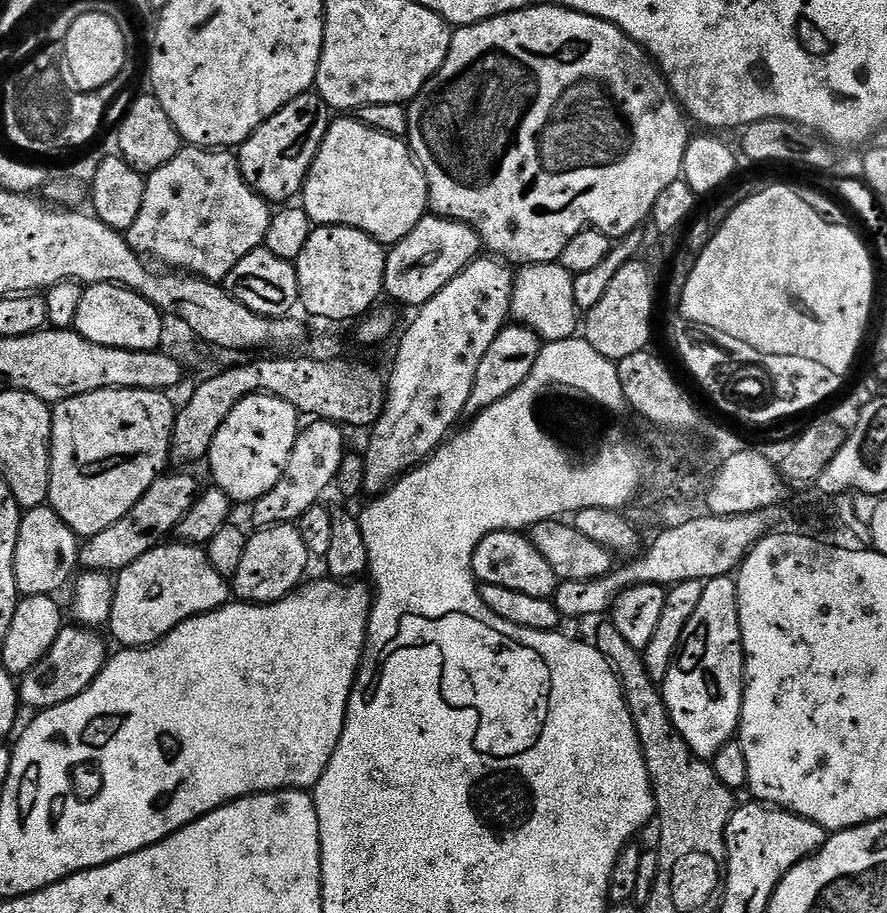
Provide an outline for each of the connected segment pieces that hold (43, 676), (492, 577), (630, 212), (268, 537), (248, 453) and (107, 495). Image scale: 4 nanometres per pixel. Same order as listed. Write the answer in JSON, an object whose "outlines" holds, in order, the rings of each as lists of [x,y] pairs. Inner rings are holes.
{"outlines":[[[[79,626],[61,627],[54,646],[38,661],[34,671],[25,672],[18,684],[20,703],[25,709],[43,710],[53,708],[62,702],[70,702],[78,698],[98,678],[104,669],[106,655],[104,644],[95,631]]],[[[495,532],[474,550],[472,555],[472,575],[480,584],[504,586],[506,590],[518,590],[518,594],[530,594],[530,598],[552,598],[558,581],[554,570],[533,547],[527,535],[517,532]]],[[[536,2],[530,8],[518,8],[477,24],[457,27],[452,32],[446,60],[426,82],[424,89],[407,105],[406,111],[406,143],[424,172],[429,209],[446,220],[457,220],[468,225],[480,237],[481,245],[492,251],[489,253],[493,257],[513,260],[508,262],[516,266],[559,261],[562,250],[566,250],[566,242],[570,242],[574,234],[588,228],[606,234],[609,238],[628,236],[637,231],[641,227],[640,223],[643,220],[645,223],[651,217],[654,202],[658,202],[658,194],[662,194],[662,190],[666,190],[666,186],[675,180],[681,179],[682,158],[690,139],[689,121],[685,113],[676,103],[667,80],[660,75],[660,69],[649,59],[644,49],[610,22],[588,16],[585,12],[575,12],[572,8],[560,8],[555,2]]],[[[295,523],[275,524],[272,528],[262,528],[253,533],[248,536],[242,562],[235,576],[231,577],[230,584],[237,601],[253,606],[274,604],[301,587],[310,557]]],[[[257,394],[247,396],[242,402],[238,402],[238,406],[234,406],[234,410],[230,410],[226,422],[222,422],[208,451],[206,465],[208,464],[209,470],[212,471],[211,483],[219,488],[222,494],[228,496],[229,500],[237,505],[245,504],[245,506],[255,504],[270,490],[274,490],[274,486],[278,486],[278,478],[282,478],[282,474],[286,470],[286,462],[290,462],[290,454],[294,450],[298,431],[296,420],[298,421],[296,408],[290,406],[290,402],[282,402],[282,398]]],[[[111,388],[66,398],[52,408],[52,457],[47,503],[78,538],[97,536],[102,534],[102,530],[114,526],[114,522],[127,514],[169,467],[172,427],[178,408],[166,397],[164,392]]]]}

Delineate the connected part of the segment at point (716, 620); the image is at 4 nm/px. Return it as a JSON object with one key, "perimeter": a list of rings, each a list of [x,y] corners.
{"perimeter":[[[731,575],[719,576],[705,583],[698,610],[686,622],[686,630],[680,639],[680,649],[672,659],[670,670],[662,685],[664,704],[676,733],[700,760],[711,761],[737,735],[740,727],[740,711],[744,705],[744,643],[738,614],[736,581]]]}

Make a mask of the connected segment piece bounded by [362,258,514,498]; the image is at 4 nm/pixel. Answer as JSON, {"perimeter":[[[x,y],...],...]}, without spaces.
{"perimeter":[[[477,258],[468,264],[442,291],[434,294],[434,298],[430,298],[430,302],[419,305],[415,309],[416,317],[408,324],[408,329],[404,332],[404,337],[400,340],[400,345],[396,348],[396,361],[392,364],[392,376],[387,377],[388,401],[384,403],[384,413],[378,418],[378,422],[373,424],[369,431],[369,448],[364,451],[362,457],[364,460],[364,487],[363,491],[369,497],[375,498],[388,491],[405,472],[411,472],[414,468],[419,468],[445,440],[448,439],[450,433],[461,423],[464,416],[464,407],[466,406],[466,398],[470,398],[470,386],[474,386],[474,374],[478,374],[478,362],[482,362],[486,350],[490,350],[490,342],[494,342],[494,338],[498,338],[498,334],[502,331],[510,320],[510,311],[512,307],[512,281],[514,272],[511,267],[505,266],[499,259]]]}

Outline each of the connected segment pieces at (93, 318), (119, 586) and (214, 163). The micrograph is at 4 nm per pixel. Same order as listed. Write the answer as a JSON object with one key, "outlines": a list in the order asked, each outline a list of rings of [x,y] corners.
{"outlines":[[[[90,284],[84,288],[82,302],[78,302],[74,330],[86,338],[86,342],[94,342],[98,346],[155,352],[163,345],[160,343],[166,340],[164,321],[160,309],[137,292],[121,288],[119,284]]],[[[164,542],[115,577],[110,629],[120,646],[146,648],[159,644],[182,622],[223,608],[229,600],[229,581],[210,566],[203,547]]],[[[188,146],[181,150],[177,156],[170,158],[170,162],[166,162],[166,166],[147,173],[144,181],[144,193],[142,194],[142,208],[138,210],[138,216],[134,218],[134,226],[130,226],[130,230],[126,233],[126,239],[133,252],[143,254],[145,257],[153,256],[154,259],[161,260],[164,264],[169,264],[172,267],[169,269],[179,270],[184,274],[191,274],[201,280],[223,282],[230,274],[230,270],[234,270],[234,266],[238,266],[238,262],[242,262],[242,258],[246,258],[246,254],[250,254],[255,248],[263,245],[266,238],[266,230],[270,226],[273,215],[273,209],[268,202],[264,201],[257,192],[253,191],[244,182],[239,171],[237,157],[231,151],[209,150],[207,148]]]]}

